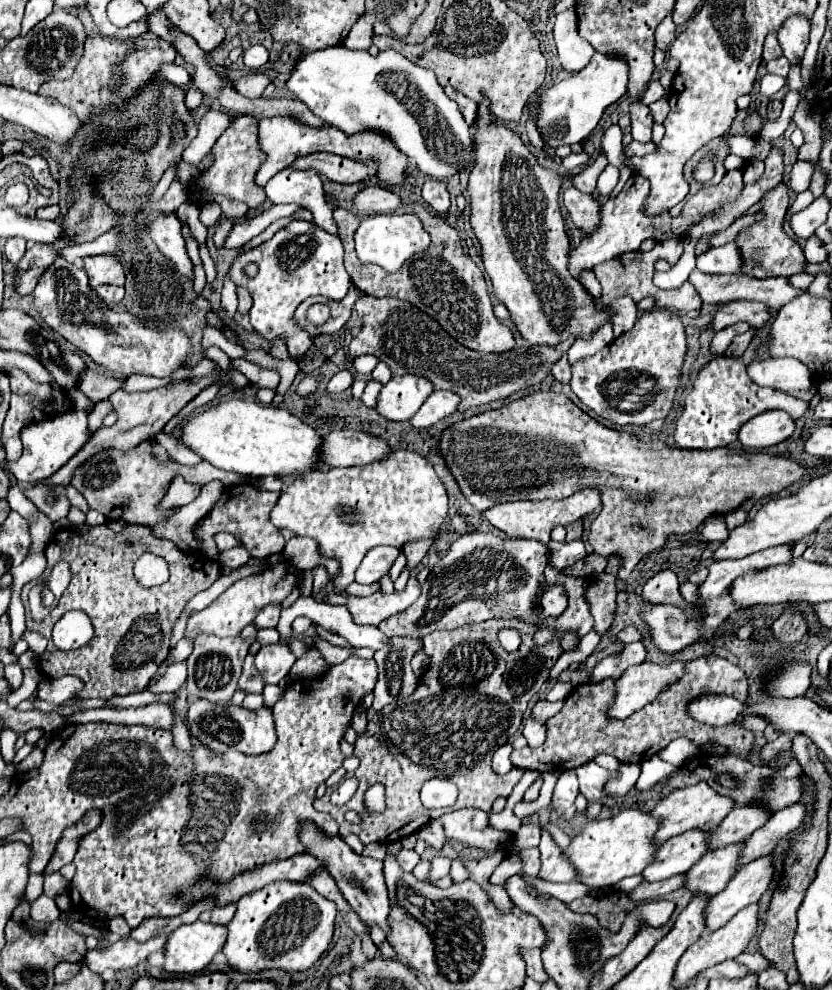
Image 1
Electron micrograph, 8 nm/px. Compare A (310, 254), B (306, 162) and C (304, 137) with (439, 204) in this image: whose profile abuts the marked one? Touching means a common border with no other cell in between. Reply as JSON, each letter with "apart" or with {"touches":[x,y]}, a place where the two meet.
{"A":"apart","B":"apart","C":"apart"}

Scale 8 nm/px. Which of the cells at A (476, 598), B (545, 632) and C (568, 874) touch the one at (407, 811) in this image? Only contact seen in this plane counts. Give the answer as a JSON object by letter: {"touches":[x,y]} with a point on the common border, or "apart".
{"A":{"touches":[481,622]},"B":{"touches":[541,644]},"C":"apart"}

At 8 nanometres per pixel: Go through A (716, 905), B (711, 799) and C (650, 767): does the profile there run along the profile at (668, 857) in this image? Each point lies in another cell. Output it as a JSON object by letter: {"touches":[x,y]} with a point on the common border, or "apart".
{"A":"apart","B":{"touches":[685,831]},"C":"apart"}

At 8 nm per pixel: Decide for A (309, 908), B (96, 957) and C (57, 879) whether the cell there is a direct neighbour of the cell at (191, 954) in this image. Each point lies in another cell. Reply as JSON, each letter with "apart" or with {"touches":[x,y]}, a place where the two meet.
{"A":{"touches":[226,937]},"B":{"touches":[166,943]},"C":"apart"}

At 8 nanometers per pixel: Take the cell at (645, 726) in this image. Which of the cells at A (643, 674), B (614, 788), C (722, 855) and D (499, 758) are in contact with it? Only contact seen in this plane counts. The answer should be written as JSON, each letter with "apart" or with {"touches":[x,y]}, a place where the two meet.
{"A":{"touches":[644,705]},"B":{"touches":[630,762]},"C":"apart","D":{"touches":[511,759]}}

